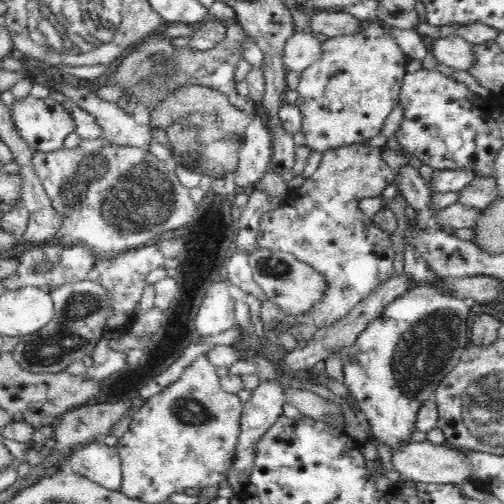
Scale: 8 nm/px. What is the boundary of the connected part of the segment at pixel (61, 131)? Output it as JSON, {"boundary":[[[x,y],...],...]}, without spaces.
{"boundary":[[[52,94],[46,98],[30,95],[24,100],[15,100],[10,109],[16,127],[34,152],[60,150],[64,138],[76,128],[70,109],[54,100]]]}

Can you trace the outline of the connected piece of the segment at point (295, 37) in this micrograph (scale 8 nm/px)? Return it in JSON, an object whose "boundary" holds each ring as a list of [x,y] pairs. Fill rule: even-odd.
{"boundary":[[[295,30],[283,48],[282,62],[285,72],[300,72],[321,57],[321,42],[310,32]]]}

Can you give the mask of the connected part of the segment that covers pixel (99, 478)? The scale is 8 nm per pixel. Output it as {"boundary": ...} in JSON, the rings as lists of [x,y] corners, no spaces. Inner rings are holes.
{"boundary":[[[102,439],[92,440],[84,446],[77,448],[70,454],[69,462],[74,472],[84,475],[92,480],[104,486],[108,490],[120,490],[121,479],[121,461],[119,460],[119,454],[115,448],[110,448],[104,444]]]}

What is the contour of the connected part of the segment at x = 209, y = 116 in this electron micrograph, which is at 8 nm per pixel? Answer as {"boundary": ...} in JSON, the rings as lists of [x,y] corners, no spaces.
{"boundary":[[[188,83],[187,85],[176,87],[173,91],[168,91],[166,94],[164,94],[163,99],[157,105],[154,105],[151,109],[149,109],[149,115],[149,131],[151,134],[151,138],[156,139],[156,141],[160,142],[160,144],[168,147],[172,151],[171,157],[175,157],[176,160],[179,161],[179,164],[186,169],[194,171],[202,167],[203,171],[217,177],[225,177],[228,174],[231,176],[235,173],[235,170],[237,169],[239,163],[239,149],[241,148],[243,142],[242,135],[245,134],[245,130],[248,124],[250,124],[250,120],[254,118],[254,114],[248,114],[247,112],[236,108],[236,106],[232,106],[225,94],[222,94],[221,92],[210,88],[209,86],[202,86],[196,83]]]}

